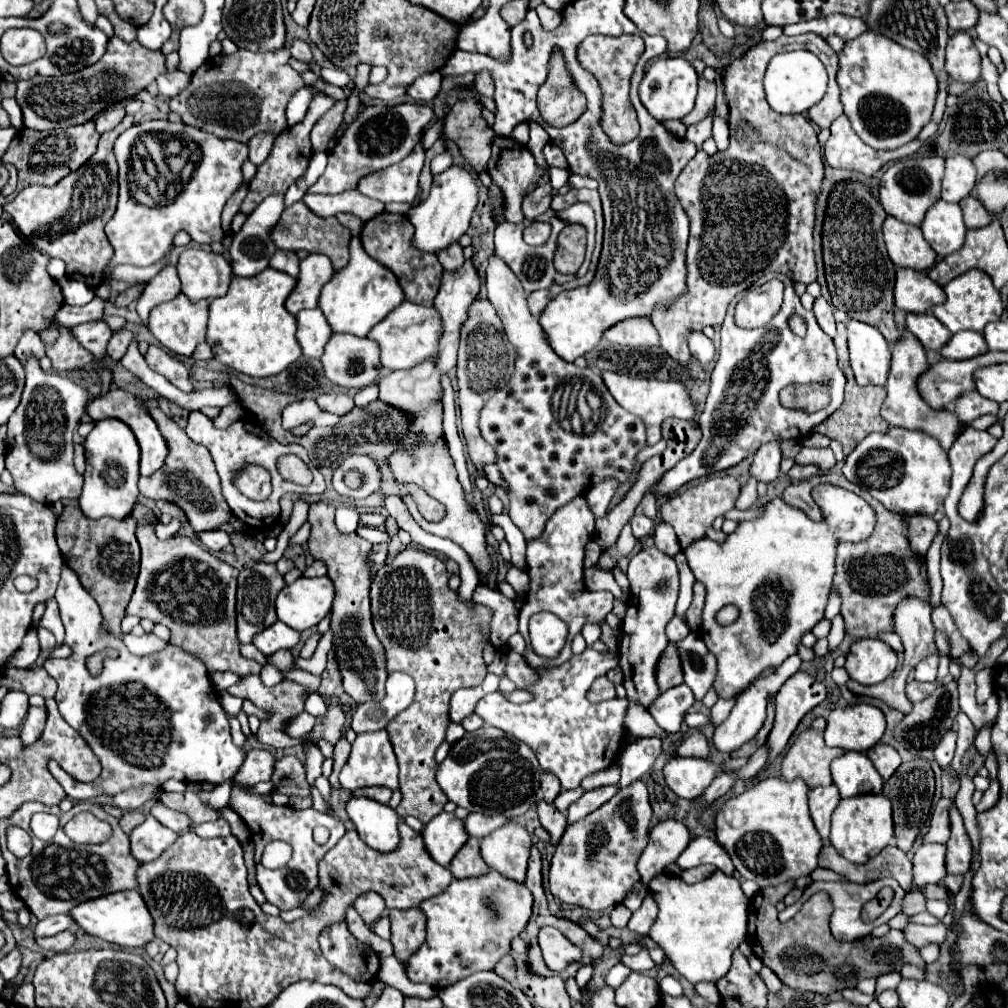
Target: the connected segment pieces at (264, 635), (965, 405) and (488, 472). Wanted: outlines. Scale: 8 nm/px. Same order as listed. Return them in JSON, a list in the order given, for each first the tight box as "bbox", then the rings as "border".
[{"bbox":[252,621,300,655],"border":[[[276,621],[274,625],[270,625],[268,629],[260,631],[254,635],[252,643],[264,653],[264,655],[272,655],[278,649],[292,649],[296,643],[300,641],[300,633],[296,633],[292,627],[284,625],[282,621]]]},{"bbox":[952,391,998,423],"border":[[[966,391],[966,393],[962,393],[960,397],[954,399],[952,409],[954,409],[956,417],[960,419],[960,423],[970,423],[970,421],[974,421],[974,419],[978,419],[980,415],[986,415],[986,413],[996,415],[998,403],[980,397],[980,393],[976,393],[976,391]]]},{"bbox":[484,463,508,491],"border":[[[490,463],[490,465],[484,465],[484,475],[486,475],[486,479],[492,483],[492,485],[496,485],[496,487],[502,487],[504,491],[508,491],[508,485],[506,485],[506,481],[504,481],[504,477],[502,477],[502,473],[500,473],[500,469],[498,469],[498,465],[496,463]]]}]

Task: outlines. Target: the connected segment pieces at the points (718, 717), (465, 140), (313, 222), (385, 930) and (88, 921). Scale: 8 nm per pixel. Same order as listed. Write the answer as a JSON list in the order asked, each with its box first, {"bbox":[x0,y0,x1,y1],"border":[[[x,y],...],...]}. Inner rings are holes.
[{"bbox":[710,699,734,727],"border":[[[718,699],[718,703],[710,709],[710,717],[712,717],[712,727],[718,727],[730,713],[730,709],[734,707],[734,701],[724,701]]]},{"bbox":[442,101,496,173],"border":[[[458,101],[444,119],[442,139],[450,139],[458,145],[472,171],[486,173],[490,159],[490,145],[496,133],[486,125],[480,115],[480,101]]]},{"bbox":[270,201,350,271],"border":[[[302,201],[286,207],[282,217],[280,217],[280,221],[276,223],[276,227],[270,233],[272,233],[270,239],[274,241],[274,245],[278,249],[284,249],[284,251],[306,249],[308,253],[322,253],[332,261],[334,271],[342,269],[348,263],[350,231],[344,225],[340,225],[336,217],[320,217],[320,215],[312,213]]]},{"bbox":[372,915,390,939],"border":[[[382,915],[382,917],[374,923],[372,931],[374,931],[378,937],[382,937],[382,939],[390,939],[390,921],[388,921],[388,917]]]},{"bbox":[70,889,154,949],"border":[[[136,889],[132,891],[116,891],[116,893],[108,893],[90,901],[84,901],[80,905],[76,905],[70,911],[70,917],[88,933],[94,937],[100,937],[108,943],[120,945],[120,947],[128,947],[128,949],[140,949],[144,947],[148,941],[154,939],[152,933],[152,917],[146,909],[144,899],[140,897],[140,893]]]}]

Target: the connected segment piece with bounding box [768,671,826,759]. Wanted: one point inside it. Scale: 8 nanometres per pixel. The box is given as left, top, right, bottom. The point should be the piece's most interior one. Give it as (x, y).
(801, 693)

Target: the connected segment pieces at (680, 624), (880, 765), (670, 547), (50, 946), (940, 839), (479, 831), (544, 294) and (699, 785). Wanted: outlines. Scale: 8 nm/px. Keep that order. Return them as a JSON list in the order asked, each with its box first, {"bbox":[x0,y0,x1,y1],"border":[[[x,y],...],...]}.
[{"bbox":[666,617,688,643],"border":[[[672,617],[672,621],[666,625],[666,637],[668,637],[668,641],[676,643],[676,641],[682,641],[686,635],[688,635],[688,625],[682,619]]]},{"bbox":[866,743,902,781],"border":[[[878,743],[878,745],[874,745],[872,749],[868,749],[866,755],[870,757],[870,761],[874,763],[876,771],[880,773],[880,777],[882,777],[884,781],[890,779],[890,777],[894,775],[894,771],[896,771],[896,769],[900,767],[900,763],[902,763],[898,751],[896,751],[894,747],[890,747],[890,745],[884,745],[884,743]]]},{"bbox":[654,523,682,557],"border":[[[658,523],[656,525],[656,529],[654,529],[654,545],[658,547],[658,549],[662,549],[666,555],[670,555],[670,557],[674,557],[676,553],[680,553],[682,551],[682,547],[680,547],[680,543],[678,543],[678,539],[676,539],[676,533],[674,533],[674,529],[672,529],[672,525],[668,525],[668,523]]]},{"bbox":[36,931,74,953],"border":[[[64,931],[64,933],[58,933],[54,937],[44,937],[44,939],[36,939],[36,943],[46,949],[46,951],[52,951],[52,953],[62,953],[62,951],[68,951],[74,943],[74,935],[72,931]]]},{"bbox":[924,799,952,843],"border":[[[940,799],[936,803],[930,831],[924,835],[924,843],[946,843],[950,837],[950,807],[952,799]]]},{"bbox":[462,813,506,839],"border":[[[470,813],[462,823],[464,823],[464,829],[470,837],[482,839],[488,833],[492,833],[494,829],[498,829],[500,825],[504,825],[504,821],[506,821],[506,817],[500,817],[500,815],[488,817],[488,815],[482,815],[482,813]]]},{"bbox":[527,290,550,317],"border":[[[536,290],[532,292],[527,298],[529,310],[532,315],[540,317],[540,313],[546,307],[548,301],[550,301],[550,291]]]},{"bbox":[664,757,722,799],"border":[[[672,757],[664,765],[664,779],[666,785],[682,799],[696,799],[700,793],[712,783],[718,771],[722,771],[722,765],[716,765],[712,761],[700,761],[690,757]]]}]

